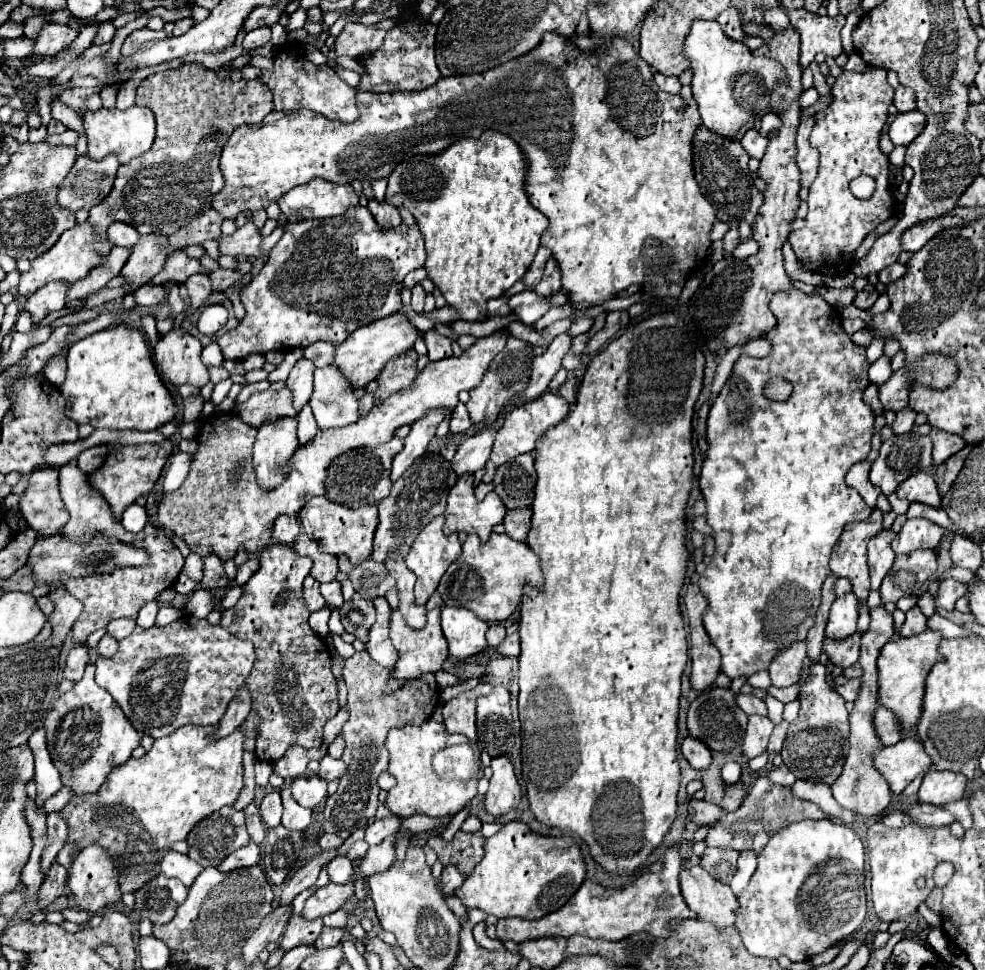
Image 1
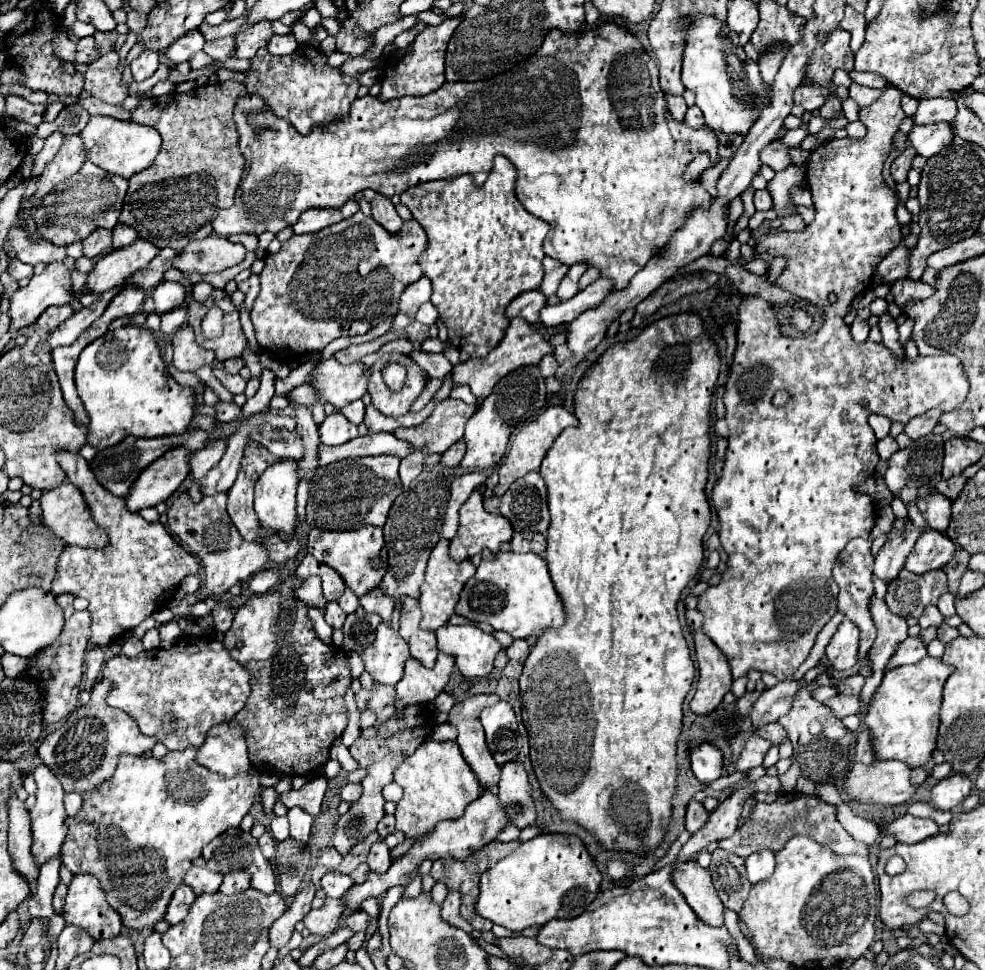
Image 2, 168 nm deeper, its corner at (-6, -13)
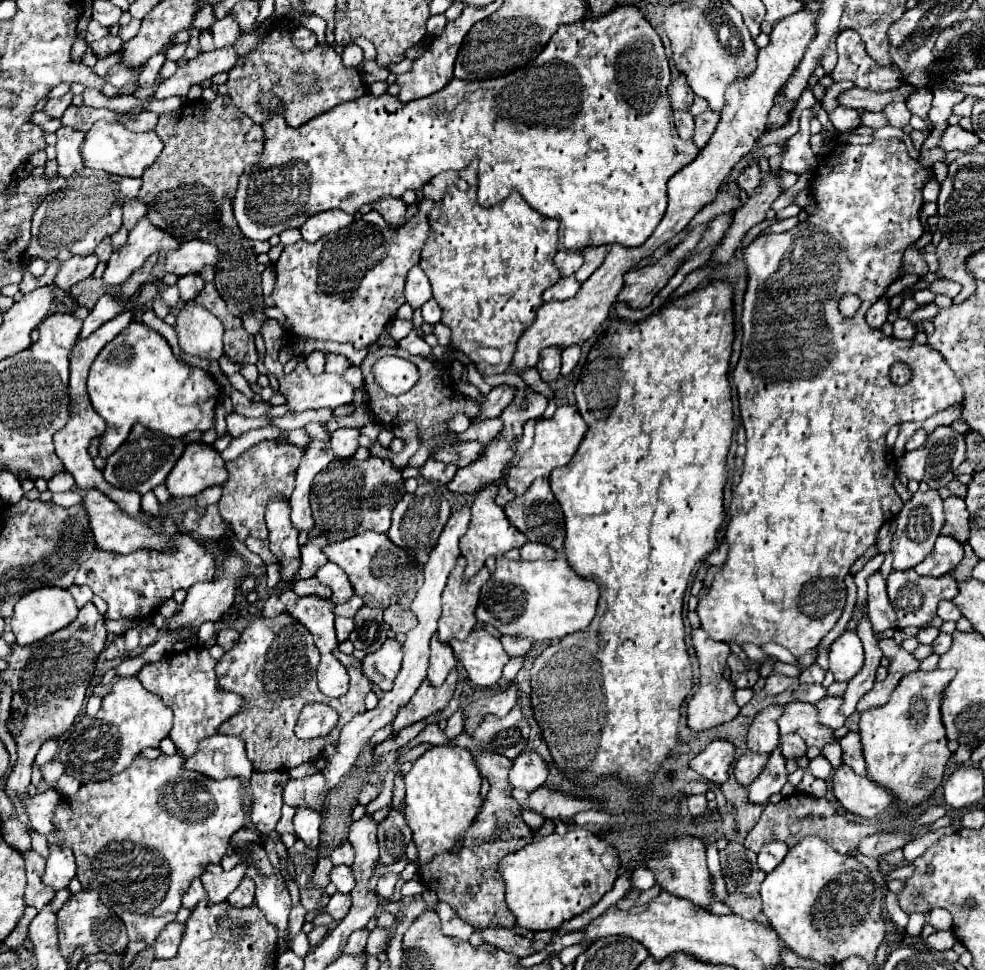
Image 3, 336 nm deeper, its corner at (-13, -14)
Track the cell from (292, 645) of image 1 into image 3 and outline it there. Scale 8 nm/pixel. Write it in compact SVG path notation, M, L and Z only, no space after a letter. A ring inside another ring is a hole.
M280 612L274 618L254 616L252 622L242 630L236 646L218 660L216 676L220 686L228 692L238 692L244 698L244 708L230 720L226 720L220 732L244 740L254 770L288 772L306 762L314 764L322 756L326 746L338 742L342 726L348 724L356 714L362 714L366 710L364 696L370 692L370 680L366 680L362 672L360 660L342 654L340 650L334 654L350 676L350 688L346 696L340 698L328 698L318 690L316 666L320 662L320 652L310 632L302 628L302 624L298 624L298 620L294 620L288 612ZM310 702L324 702L332 706L340 714L340 720L328 736L298 740L294 734L294 726L302 708Z

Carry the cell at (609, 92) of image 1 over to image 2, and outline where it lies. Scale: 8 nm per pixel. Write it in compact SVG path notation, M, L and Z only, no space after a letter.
M605 21L603 25L595 29L583 29L577 33L563 33L563 31L549 31L547 39L543 45L537 49L533 57L529 57L525 63L517 65L511 71L505 71L497 77L485 79L485 81L475 81L475 83L443 83L437 91L425 95L425 97L399 97L393 101L381 101L377 97L367 95L365 99L355 99L349 109L349 119L333 121L323 129L315 129L309 135L299 135L291 123L283 117L277 117L273 109L263 101L261 95L245 95L235 103L235 125L239 131L239 147L247 159L247 167L243 171L241 179L241 189L243 193L235 195L235 203L229 209L219 211L219 215L213 221L213 229L221 237L229 237L235 233L255 233L261 235L263 231L279 233L285 227L291 227L297 223L299 215L311 207L317 209L339 209L343 207L351 197L355 197L363 189L373 189L375 193L381 193L385 197L393 197L395 193L403 193L407 187L425 183L425 181L435 181L435 179L451 179L463 173L473 175L475 185L481 187L485 183L485 163L493 163L495 155L507 157L515 169L517 169L517 181L515 181L515 195L521 201L521 205L535 217L541 217L551 225L551 231L547 233L543 242L543 251L545 255L565 263L565 265L575 265L587 261L589 265L595 265L601 269L601 277L611 277L615 281L615 289L627 287L631 277L643 269L645 261L655 257L665 243L669 241L671 233L677 231L685 219L689 217L689 207L703 207L709 205L711 195L701 187L701 183L687 183L683 179L683 171L687 165L697 157L699 153L709 153L711 161L717 163L717 137L709 127L703 129L691 129L685 123L679 123L671 117L667 111L665 95L659 87L659 69L655 61L645 53L643 45L639 39L635 39L627 29L619 27L613 21Z

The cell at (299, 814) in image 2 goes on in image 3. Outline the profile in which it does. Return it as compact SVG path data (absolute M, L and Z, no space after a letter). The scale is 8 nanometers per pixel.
M298 808L294 816L294 832L308 848L318 848L320 842L320 814L310 808Z

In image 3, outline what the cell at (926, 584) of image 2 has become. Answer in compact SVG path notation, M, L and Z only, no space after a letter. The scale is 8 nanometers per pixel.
M904 570L904 572L892 572L886 580L888 584L888 598L898 614L898 628L906 628L906 626L926 626L934 616L936 616L936 608L940 600L952 600L958 594L958 582L950 576L938 576L938 578L926 578L916 574L914 570Z

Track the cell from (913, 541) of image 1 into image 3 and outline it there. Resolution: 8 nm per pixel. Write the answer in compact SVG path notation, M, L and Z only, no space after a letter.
M940 534L930 556L926 556L926 560L922 560L914 570L922 576L942 576L954 570L960 564L962 556L964 556L962 544L950 536Z

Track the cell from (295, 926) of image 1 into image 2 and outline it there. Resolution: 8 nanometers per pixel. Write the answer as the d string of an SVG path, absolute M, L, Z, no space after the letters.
M343 897L341 899L325 899L321 909L311 909L309 915L303 919L305 927L309 929L309 933L313 935L329 935L337 929L339 925L339 917L345 911L345 903Z

